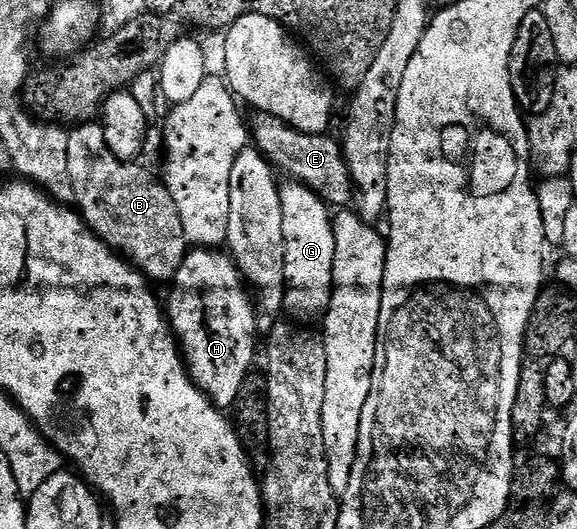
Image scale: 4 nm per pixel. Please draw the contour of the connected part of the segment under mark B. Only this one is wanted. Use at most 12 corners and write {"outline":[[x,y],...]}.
{"outline":[[100,122],[67,137],[85,224],[154,284],[187,240],[175,197]]}

